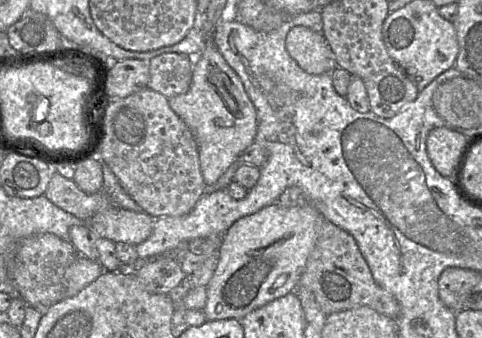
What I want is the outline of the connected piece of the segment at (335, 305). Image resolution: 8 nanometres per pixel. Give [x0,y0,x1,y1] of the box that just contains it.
[299,218,401,319]

